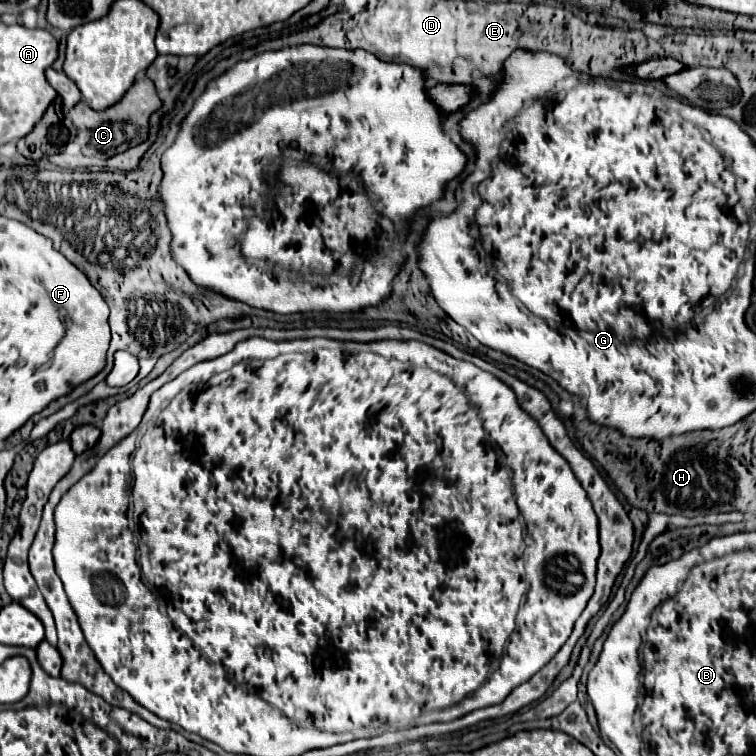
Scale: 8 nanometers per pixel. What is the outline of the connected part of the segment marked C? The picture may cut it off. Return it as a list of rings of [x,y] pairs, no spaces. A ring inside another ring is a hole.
[[[139,74],[137,80],[133,82],[133,86],[127,90],[127,94],[119,100],[119,104],[113,104],[107,110],[95,112],[85,102],[79,102],[67,112],[67,118],[73,122],[73,126],[77,130],[77,144],[81,146],[83,154],[105,160],[105,158],[111,158],[111,156],[125,152],[131,146],[137,146],[139,142],[143,142],[147,138],[149,114],[155,112],[159,106],[161,106],[161,100],[155,94],[153,82],[149,78],[145,78],[143,74]]]

